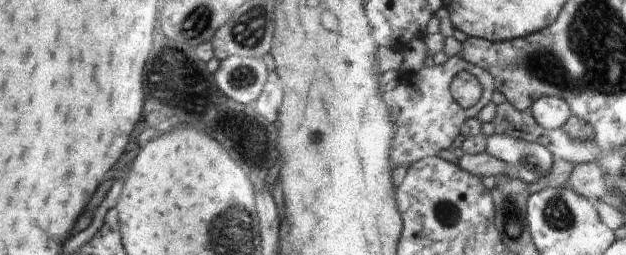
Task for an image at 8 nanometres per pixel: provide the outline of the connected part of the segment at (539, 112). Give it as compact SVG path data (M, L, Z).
M542 96L530 107L536 123L544 129L558 129L573 115L570 106L564 99L554 96Z

